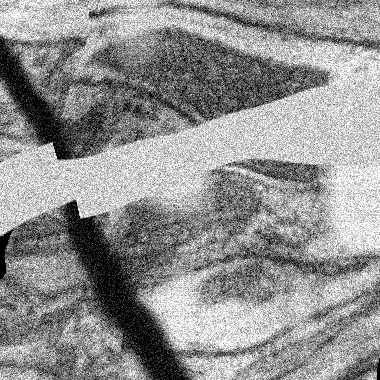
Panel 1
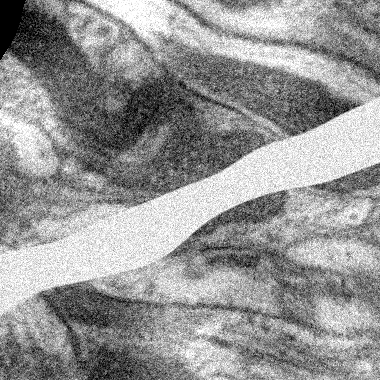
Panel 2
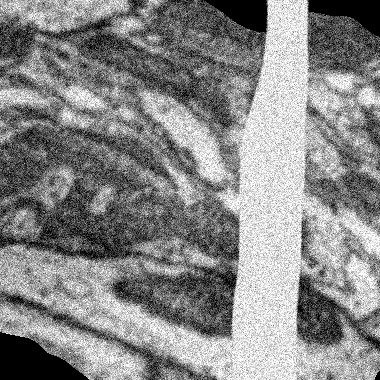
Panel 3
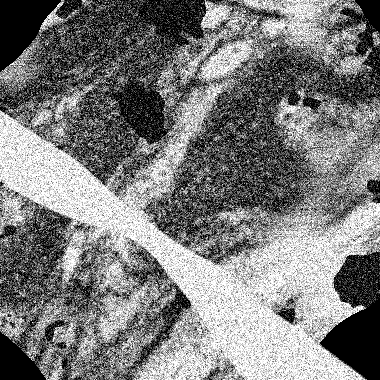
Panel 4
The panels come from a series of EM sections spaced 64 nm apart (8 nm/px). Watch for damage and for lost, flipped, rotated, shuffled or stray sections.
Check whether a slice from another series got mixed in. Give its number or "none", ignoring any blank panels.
none

